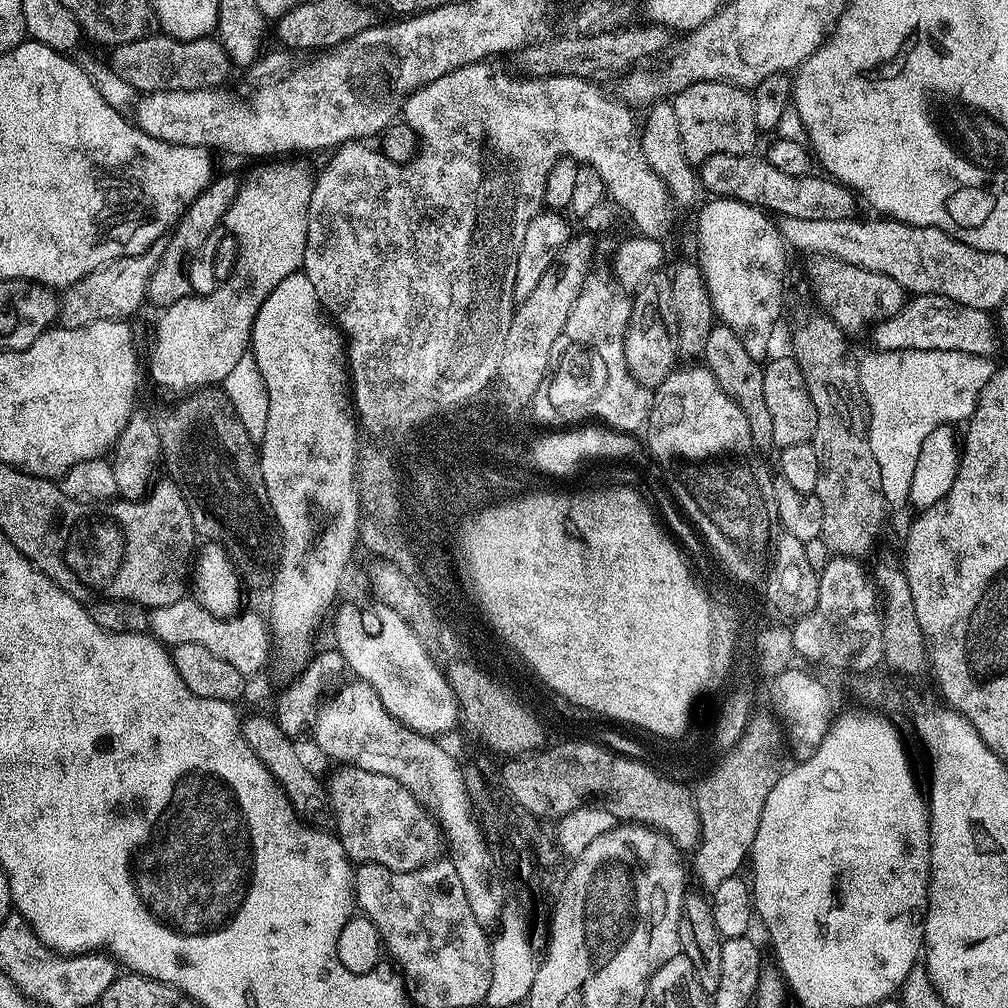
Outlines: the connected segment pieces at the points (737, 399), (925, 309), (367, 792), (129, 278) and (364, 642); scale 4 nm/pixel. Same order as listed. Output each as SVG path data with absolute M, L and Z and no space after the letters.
M713 323L711 329L704 338L703 363L714 374L718 386L729 396L736 405L746 414L746 422L750 422L750 434L754 438L757 449L765 450L773 447L772 423L770 410L766 406L766 393L762 390L762 374L764 373L761 361L755 360L750 354L746 354L746 346L722 323Z
M913 295L900 307L898 314L875 321L871 328L871 347L877 352L942 350L992 358L1002 339L997 321L989 313L974 306L962 306L945 296Z
M351 766L337 767L332 781L326 784L328 803L332 805L332 813L336 819L335 835L338 837L342 850L347 854L349 861L361 864L377 864L386 866L386 870L395 872L409 872L418 870L422 866L432 863L441 855L442 833L439 824L436 823L431 811L423 808L392 776L378 774L370 770L362 770Z
M130 260L112 261L65 289L60 298L59 325L76 329L98 321L132 317L147 297L147 279L142 276L134 278L133 264L135 263Z
M344 608L344 612L334 614L336 622L336 639L334 647L339 651L344 648L345 660L353 677L359 678L363 683L370 685L378 694L382 706L395 720L400 721L412 732L417 732L422 736L440 738L443 732L448 732L458 724L458 705L456 695L452 692L453 685L448 684L438 666L432 662L428 664L428 656L424 656L420 644L412 640L412 632L408 632L408 627L400 624L400 619L393 616L394 612L384 612L384 608Z

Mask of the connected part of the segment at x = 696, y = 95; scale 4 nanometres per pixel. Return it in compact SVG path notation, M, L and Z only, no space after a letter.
M699 80L677 92L671 105L678 120L684 155L689 161L699 162L719 152L753 151L752 143L758 139L754 106L751 95L738 85L722 80Z

